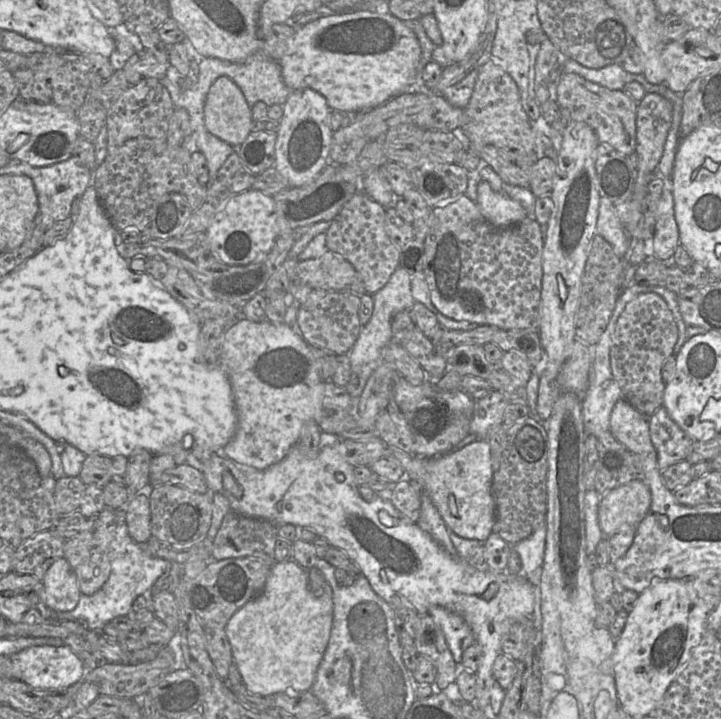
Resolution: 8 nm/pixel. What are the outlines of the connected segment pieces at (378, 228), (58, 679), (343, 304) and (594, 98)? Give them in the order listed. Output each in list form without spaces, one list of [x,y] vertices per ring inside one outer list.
[[[355,194],[331,221],[325,233],[327,249],[342,256],[356,269],[364,282],[366,293],[370,295],[374,295],[383,288],[399,266],[400,249],[391,242],[385,231],[385,210],[385,207],[372,200],[366,194]]]
[[[65,644],[28,647],[11,658],[13,678],[41,689],[69,688],[89,673],[82,659]]]
[[[313,290],[300,304],[297,326],[304,340],[312,347],[346,354],[358,338],[362,325],[359,321],[360,296],[353,292]]]
[[[562,72],[556,87],[556,101],[569,111],[572,121],[584,122],[595,132],[599,143],[628,156],[636,151],[637,102],[622,90],[610,90],[574,73]]]

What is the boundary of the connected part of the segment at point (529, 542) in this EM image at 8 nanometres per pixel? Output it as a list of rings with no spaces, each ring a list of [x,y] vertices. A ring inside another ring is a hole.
[[[542,522],[539,527],[527,538],[511,545],[521,559],[522,575],[530,575],[537,568],[541,568],[544,561],[546,546],[547,525]]]

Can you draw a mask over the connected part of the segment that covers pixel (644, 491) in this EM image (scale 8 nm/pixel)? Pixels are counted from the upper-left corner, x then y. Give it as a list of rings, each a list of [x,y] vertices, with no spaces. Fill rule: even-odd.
[[[641,478],[601,496],[599,525],[605,538],[615,535],[622,527],[637,527],[651,505],[650,489]]]

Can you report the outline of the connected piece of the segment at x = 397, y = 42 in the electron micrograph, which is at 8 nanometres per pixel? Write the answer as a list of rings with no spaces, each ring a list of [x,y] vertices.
[[[350,11],[321,17],[303,25],[290,39],[279,60],[281,76],[291,90],[310,88],[320,93],[330,109],[350,115],[385,104],[415,82],[421,47],[414,32],[390,13]]]

